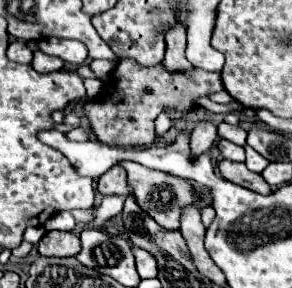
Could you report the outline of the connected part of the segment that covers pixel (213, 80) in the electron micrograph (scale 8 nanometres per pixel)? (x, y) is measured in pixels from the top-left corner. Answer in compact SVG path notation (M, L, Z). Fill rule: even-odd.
M129 58L119 60L115 68L115 78L107 82L109 84L103 90L119 90L119 102L105 98L89 100L83 104L83 116L89 120L97 140L121 148L153 146L157 140L153 122L161 112L173 110L189 114L195 108L195 100L223 90L221 74L205 70L191 70L185 74L177 74L177 72L167 72L161 64L157 68L145 68Z

